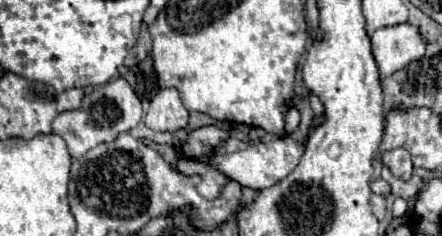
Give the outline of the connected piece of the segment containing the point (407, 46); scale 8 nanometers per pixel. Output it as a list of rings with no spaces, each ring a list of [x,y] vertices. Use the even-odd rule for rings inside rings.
[[[407,23],[373,31],[371,43],[381,79],[425,55],[425,41],[421,39],[419,31]]]

